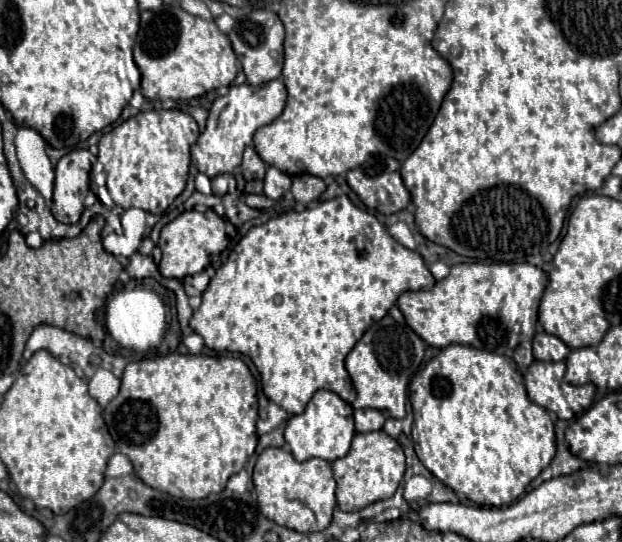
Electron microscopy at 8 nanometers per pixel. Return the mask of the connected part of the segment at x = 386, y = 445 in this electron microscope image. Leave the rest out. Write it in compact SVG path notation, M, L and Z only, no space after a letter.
M385 431L355 433L351 451L333 463L333 475L337 481L337 503L341 511L355 513L367 505L393 497L405 473L405 455L401 445Z

